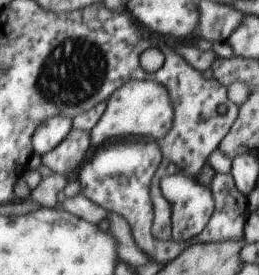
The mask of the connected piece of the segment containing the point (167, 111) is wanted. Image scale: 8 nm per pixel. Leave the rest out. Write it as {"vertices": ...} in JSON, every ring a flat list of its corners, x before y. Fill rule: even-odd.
{"vertices":[[156,80,129,81,108,100,105,114,91,132,93,148,123,137,149,137,159,143,172,132,174,113,169,91,162,84]]}

